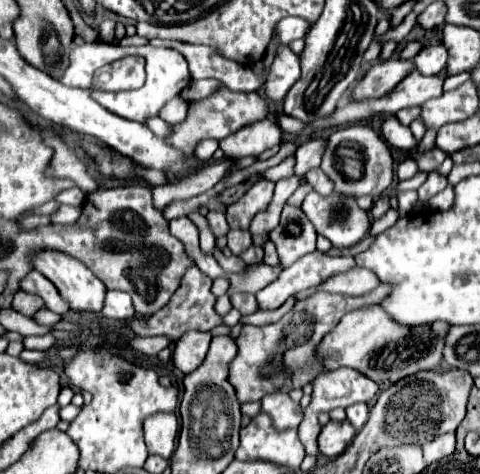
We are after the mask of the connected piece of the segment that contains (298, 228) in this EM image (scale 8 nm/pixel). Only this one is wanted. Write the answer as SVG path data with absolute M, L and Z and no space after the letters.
M286 205L280 215L280 225L270 233L270 241L278 249L282 267L290 267L296 259L316 249L316 231L300 207Z

